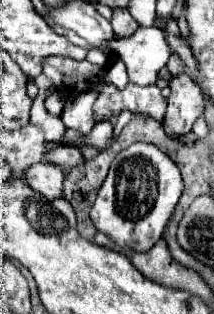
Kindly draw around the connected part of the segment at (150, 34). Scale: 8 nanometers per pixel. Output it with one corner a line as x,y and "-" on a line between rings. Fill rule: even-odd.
139,28
131,38
117,38
113,42
105,42
104,48
111,48
125,62
129,80
133,84
145,86
155,84
159,70
167,64
171,56
171,48
167,46
161,30

